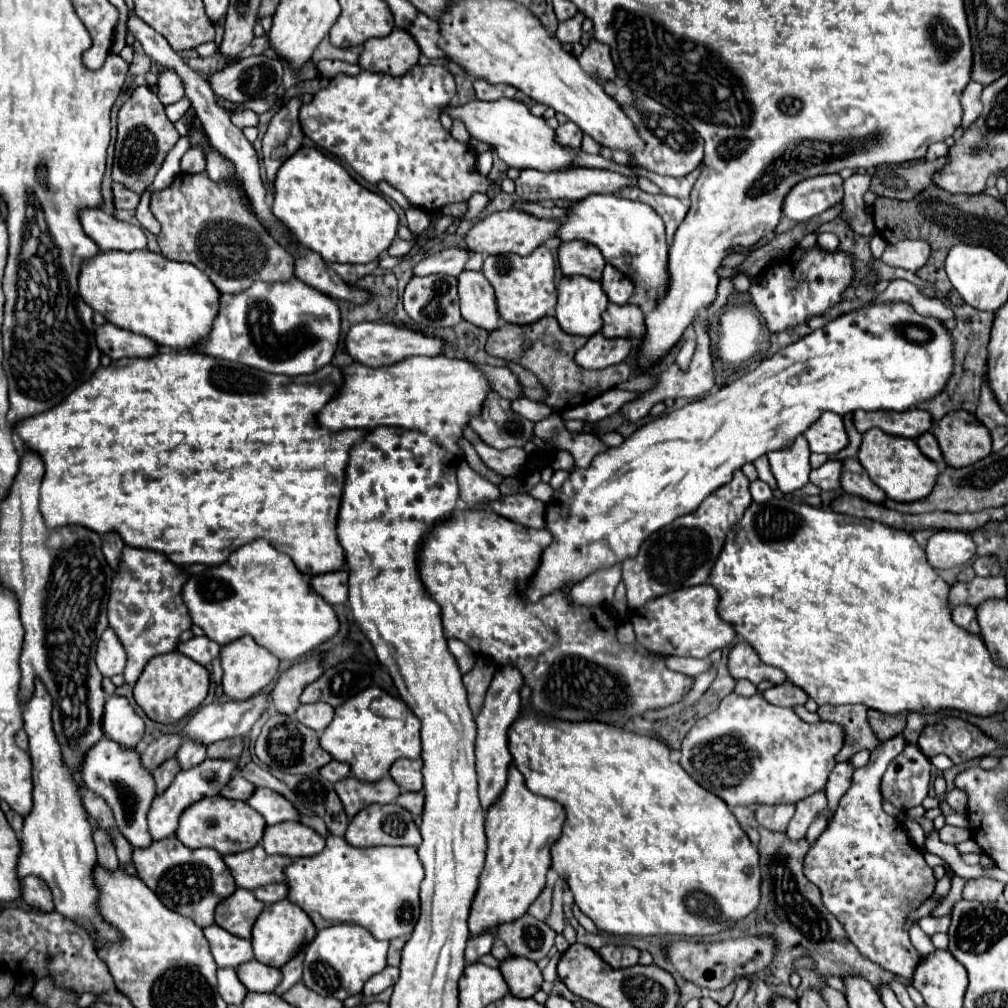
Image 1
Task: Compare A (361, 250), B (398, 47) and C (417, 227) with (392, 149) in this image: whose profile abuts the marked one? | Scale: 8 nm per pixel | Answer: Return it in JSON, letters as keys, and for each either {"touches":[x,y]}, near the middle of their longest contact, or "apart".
{"A":{"touches":[334,157]},"B":{"touches":[387,72]},"C":{"touches":[419,208]}}

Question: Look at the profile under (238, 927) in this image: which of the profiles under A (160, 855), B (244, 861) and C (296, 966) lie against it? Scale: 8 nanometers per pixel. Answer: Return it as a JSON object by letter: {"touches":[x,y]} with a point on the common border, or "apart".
{"A":{"touches":[219,902]},"B":{"touches":[246,888]},"C":"apart"}

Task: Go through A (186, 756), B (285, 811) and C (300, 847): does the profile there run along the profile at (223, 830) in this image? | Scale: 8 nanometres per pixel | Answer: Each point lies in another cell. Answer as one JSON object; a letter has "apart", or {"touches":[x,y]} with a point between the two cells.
{"A":"apart","B":{"touches":[257,811]},"C":{"touches":[262,834]}}

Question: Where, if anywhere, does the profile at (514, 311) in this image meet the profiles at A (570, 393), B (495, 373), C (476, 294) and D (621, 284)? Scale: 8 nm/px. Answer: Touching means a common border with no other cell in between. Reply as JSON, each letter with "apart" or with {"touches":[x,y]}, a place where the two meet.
{"A":{"touches":[527,324]},"B":"apart","C":{"touches":[494,295]},"D":"apart"}

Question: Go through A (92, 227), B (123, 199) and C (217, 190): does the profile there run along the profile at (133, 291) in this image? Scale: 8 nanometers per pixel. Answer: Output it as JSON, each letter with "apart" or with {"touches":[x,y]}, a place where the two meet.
{"A":{"touches":[123,250]},"B":"apart","C":{"touches":[194,266]}}

